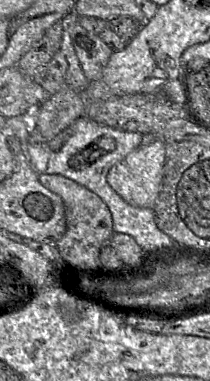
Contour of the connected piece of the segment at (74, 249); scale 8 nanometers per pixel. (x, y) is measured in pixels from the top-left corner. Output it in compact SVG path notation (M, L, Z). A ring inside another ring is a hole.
M39 174L40 183L63 200L66 213L66 231L55 244L61 258L82 268L94 268L100 264L102 246L111 241L112 214L105 202L94 192L59 174Z

